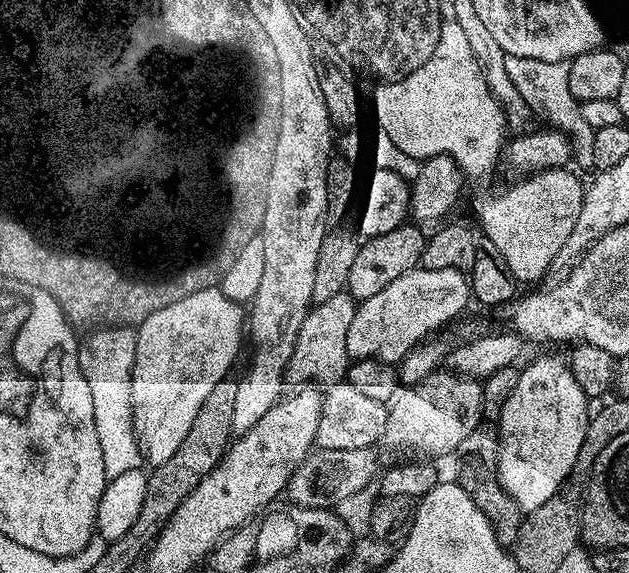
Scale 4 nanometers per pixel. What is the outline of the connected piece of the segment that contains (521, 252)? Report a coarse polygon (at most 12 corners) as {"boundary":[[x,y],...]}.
{"boundary":[[533,172],[476,204],[518,282],[549,275],[586,184]]}

